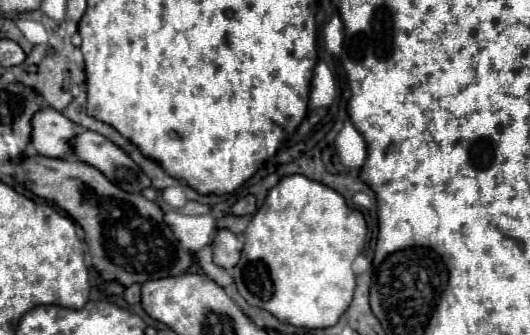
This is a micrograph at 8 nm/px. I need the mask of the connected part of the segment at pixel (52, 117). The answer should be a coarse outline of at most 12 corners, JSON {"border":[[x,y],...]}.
{"border":[[46,107],[32,119],[38,155],[72,157],[76,123]]}

